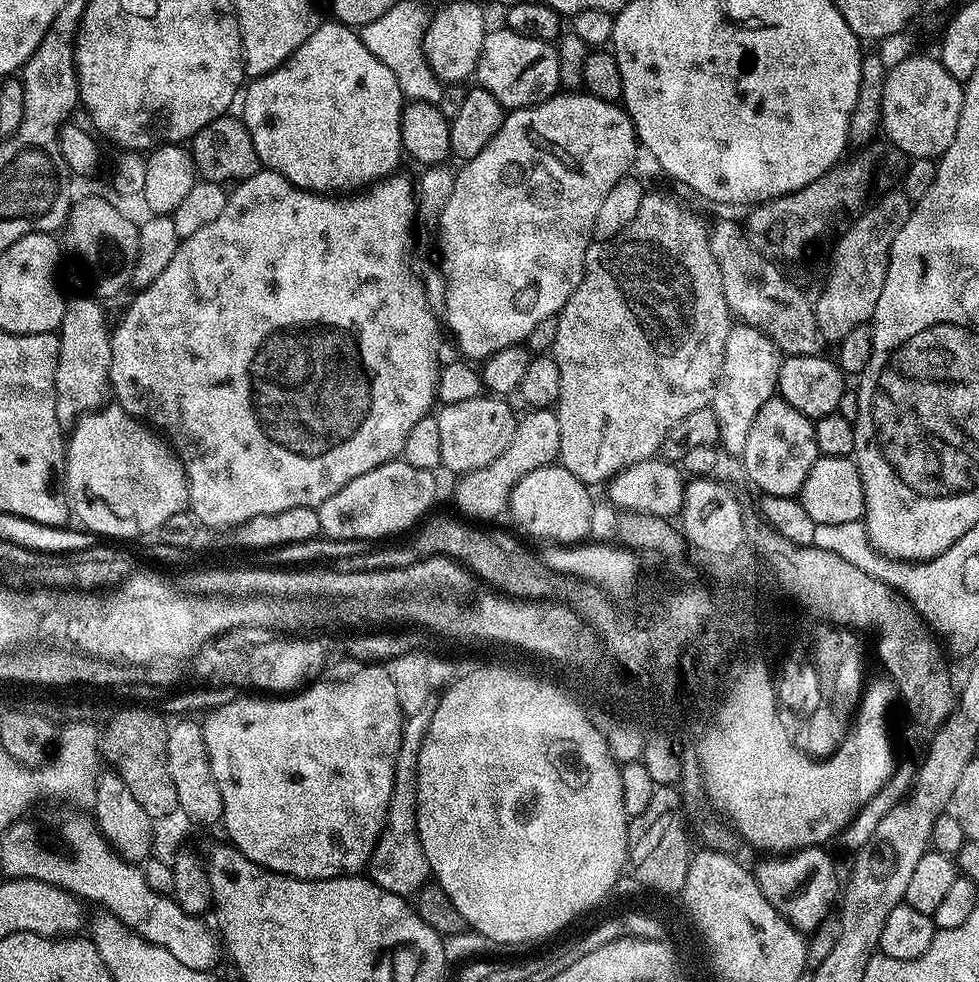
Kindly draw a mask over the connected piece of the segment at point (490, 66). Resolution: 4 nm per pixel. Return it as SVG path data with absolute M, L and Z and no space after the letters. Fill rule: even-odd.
M507 26L485 31L474 76L480 79L479 87L494 94L505 110L533 108L557 95L561 87L555 47L547 40L526 38Z

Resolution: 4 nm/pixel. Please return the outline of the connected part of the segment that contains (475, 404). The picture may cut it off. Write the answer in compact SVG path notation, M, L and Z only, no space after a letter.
M483 394L469 401L444 404L435 413L442 437L442 465L445 469L463 474L484 468L494 462L510 446L516 433L517 413L512 413L509 401L492 394Z

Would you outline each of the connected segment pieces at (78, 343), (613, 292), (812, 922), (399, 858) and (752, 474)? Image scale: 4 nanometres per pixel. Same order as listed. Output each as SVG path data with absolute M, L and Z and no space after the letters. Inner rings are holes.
M95 299L72 300L64 305L62 322L58 329L60 337L60 357L56 367L56 416L60 420L60 427L68 430L75 425L81 416L90 412L98 412L109 403L112 383L108 380L110 374L110 358L112 357L112 338L110 323L104 317L101 305Z
M645 193L638 214L629 226L623 228L611 240L597 239L589 244L584 259L584 277L574 290L574 294L564 303L558 313L558 338L554 338L550 352L556 357L558 370L562 378L560 398L554 405L560 431L559 463L570 474L584 481L589 486L603 485L617 476L623 468L634 466L643 460L653 459L663 449L664 439L668 431L686 414L694 414L694 410L709 407L717 380L724 367L724 347L734 328L734 320L728 311L726 296L722 290L722 274L718 262L712 253L710 232L707 232L701 220L684 210L674 201L660 195Z
M823 847L801 848L800 851L791 854L781 855L779 858L764 858L757 868L754 868L754 875L762 894L773 904L778 912L784 913L784 917L790 921L793 928L801 934L809 934L828 916L828 911L837 903L842 892L842 880L836 877L836 864L824 853Z
M400 745L396 755L387 822L369 860L368 876L383 889L408 898L410 894L415 895L424 888L431 877L431 868L422 850L420 831L417 829L418 760L412 760L412 764L400 764L398 760L408 760L408 748Z
M773 398L767 400L750 426L746 450L742 453L744 472L761 488L764 496L796 496L820 455L814 438L815 423L803 416L790 402Z

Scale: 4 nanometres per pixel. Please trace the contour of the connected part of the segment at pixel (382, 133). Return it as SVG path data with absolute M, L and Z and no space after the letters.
M322 22L286 62L273 72L255 77L242 96L242 119L261 165L282 174L296 188L321 194L360 190L393 175L399 169L396 167L404 147L400 117L406 97L400 92L398 78L366 48L355 27L331 23Z

